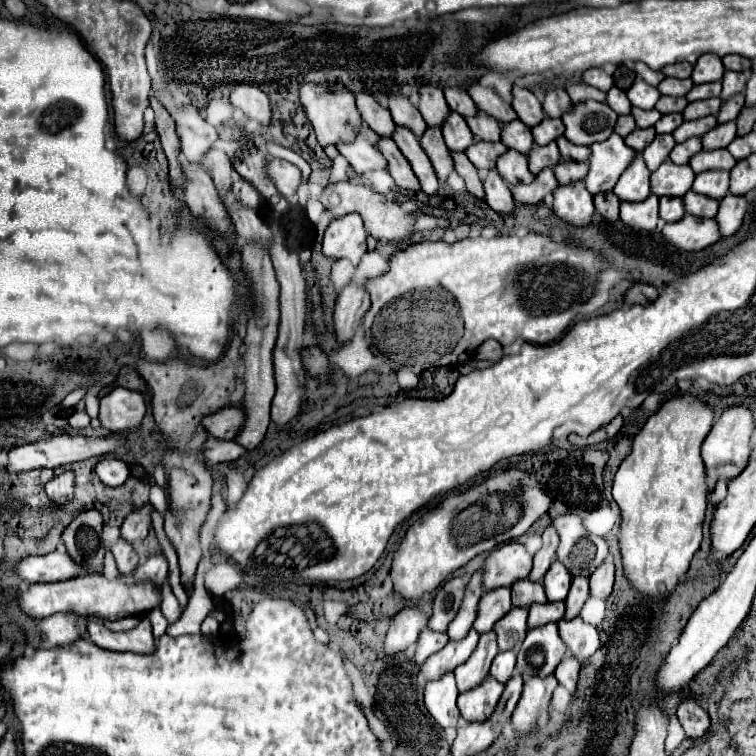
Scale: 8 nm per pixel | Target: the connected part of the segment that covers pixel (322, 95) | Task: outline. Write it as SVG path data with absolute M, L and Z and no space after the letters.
M304 82L300 84L300 104L306 112L306 118L310 120L316 136L318 136L318 142L322 146L328 146L328 144L338 144L338 142L352 142L354 136L358 134L360 130L360 124L362 124L362 118L356 110L356 104L354 104L354 94L344 90L344 88L332 88L328 84L310 84L310 82Z

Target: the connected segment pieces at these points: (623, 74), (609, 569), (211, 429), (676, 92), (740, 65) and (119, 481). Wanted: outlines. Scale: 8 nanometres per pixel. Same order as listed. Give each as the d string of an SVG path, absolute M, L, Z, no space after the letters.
M618 66L616 72L614 72L614 84L622 90L628 90L632 86L632 80L634 80L634 72L628 70L626 66Z
M608 556L590 576L590 594L598 598L608 598L608 594L612 592L612 584L614 584L614 562L612 556Z
M222 408L216 414L210 414L202 420L204 430L218 440L234 440L244 420L244 412L240 408Z
M664 78L658 84L658 92L660 94L668 94L668 96L686 96L688 90L694 86L694 82L688 80L678 80L678 78Z
M724 56L722 64L726 70L750 70L750 60L744 56Z
M102 458L98 464L96 464L96 474L98 478L102 480L102 484L110 486L110 488L116 488L116 486L122 486L128 478L128 466L118 460L118 458Z

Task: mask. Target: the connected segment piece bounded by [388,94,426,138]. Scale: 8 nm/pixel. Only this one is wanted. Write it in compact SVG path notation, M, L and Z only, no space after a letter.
M394 94L388 98L388 110L392 114L392 120L396 124L402 124L406 128L410 128L418 138L424 134L426 130L426 122L422 118L422 114L418 112L418 108L414 108L414 104L400 94Z

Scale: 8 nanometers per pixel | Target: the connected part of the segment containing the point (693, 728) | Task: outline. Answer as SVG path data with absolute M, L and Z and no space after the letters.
M688 696L684 698L680 704L678 704L678 710L676 710L676 716L686 732L686 738L700 738L704 736L704 732L708 730L710 726L710 718L708 718L708 712L700 706L698 698L696 696Z

